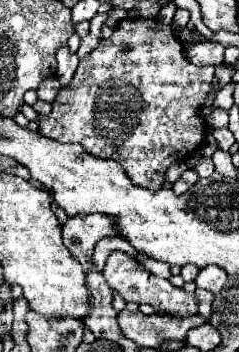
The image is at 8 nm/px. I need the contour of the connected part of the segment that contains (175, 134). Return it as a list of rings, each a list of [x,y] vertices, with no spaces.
[[[125,18],[115,26],[111,38],[101,40],[99,46],[79,62],[69,86],[61,88],[53,100],[53,112],[39,116],[39,132],[63,144],[77,142],[99,158],[115,158],[135,186],[159,190],[165,182],[165,170],[173,162],[189,158],[207,134],[201,108],[211,90],[213,76],[213,66],[195,66],[189,62],[171,26],[161,24],[157,18]]]

